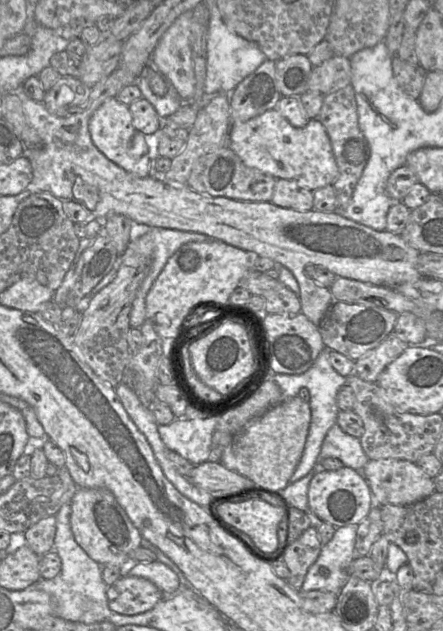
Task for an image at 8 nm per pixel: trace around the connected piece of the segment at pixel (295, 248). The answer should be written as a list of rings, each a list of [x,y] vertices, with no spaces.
[[[117,68],[105,80],[92,87],[87,102],[79,112],[67,117],[58,117],[52,114],[42,102],[27,97],[22,87],[16,92],[30,124],[42,140],[42,148],[26,147],[22,155],[30,161],[33,172],[27,190],[31,193],[49,192],[61,200],[76,201],[88,209],[91,217],[94,218],[114,213],[121,214],[150,227],[206,234],[212,239],[220,240],[245,251],[255,252],[259,256],[271,258],[293,273],[299,285],[298,295],[301,302],[301,313],[316,325],[319,325],[324,319],[334,302],[334,298],[329,288],[319,285],[305,273],[307,264],[326,268],[337,277],[351,278],[387,287],[414,282],[423,277],[416,267],[420,252],[411,247],[398,234],[387,230],[377,231],[348,219],[335,211],[321,212],[311,209],[300,212],[277,206],[270,201],[241,201],[227,197],[213,197],[197,192],[187,184],[168,184],[150,176],[135,176],[110,161],[93,144],[88,129],[89,120],[105,100],[116,97],[121,89],[133,84],[137,78],[123,68]]]

